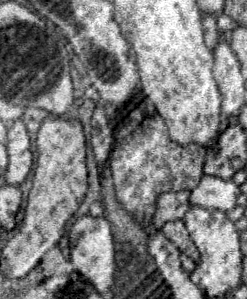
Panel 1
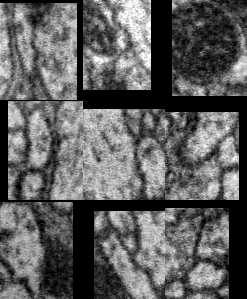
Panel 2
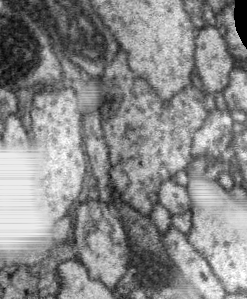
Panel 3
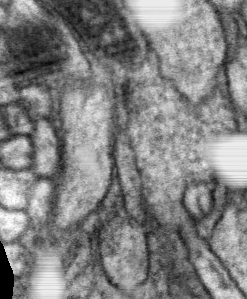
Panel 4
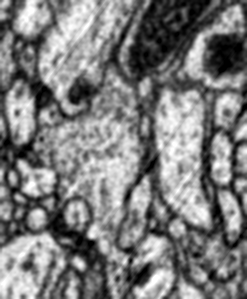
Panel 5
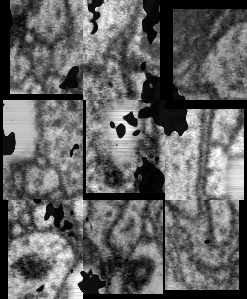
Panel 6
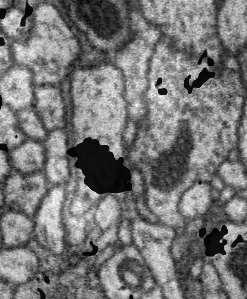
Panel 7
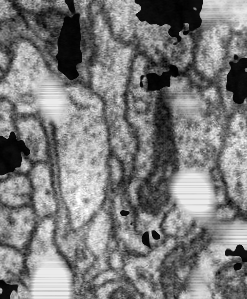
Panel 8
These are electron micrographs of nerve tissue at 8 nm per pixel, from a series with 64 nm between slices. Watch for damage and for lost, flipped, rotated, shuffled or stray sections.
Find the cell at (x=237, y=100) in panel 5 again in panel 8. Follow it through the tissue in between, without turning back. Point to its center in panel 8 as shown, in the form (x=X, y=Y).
(x=32, y=139)

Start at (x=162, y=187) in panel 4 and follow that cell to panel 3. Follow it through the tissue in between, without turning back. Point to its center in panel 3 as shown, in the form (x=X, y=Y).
(x=149, y=141)

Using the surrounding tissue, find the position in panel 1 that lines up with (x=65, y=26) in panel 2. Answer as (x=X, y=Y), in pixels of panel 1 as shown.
(x=144, y=146)

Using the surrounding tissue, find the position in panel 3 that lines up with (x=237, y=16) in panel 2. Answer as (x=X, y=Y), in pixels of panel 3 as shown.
(x=40, y=23)

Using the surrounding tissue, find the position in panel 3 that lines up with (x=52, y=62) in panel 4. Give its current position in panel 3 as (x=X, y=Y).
(x=21, y=60)

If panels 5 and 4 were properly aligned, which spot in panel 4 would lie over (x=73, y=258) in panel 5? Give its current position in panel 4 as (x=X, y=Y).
(x=203, y=239)

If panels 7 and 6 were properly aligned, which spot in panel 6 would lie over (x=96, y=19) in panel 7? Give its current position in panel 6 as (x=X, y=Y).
(x=186, y=36)

